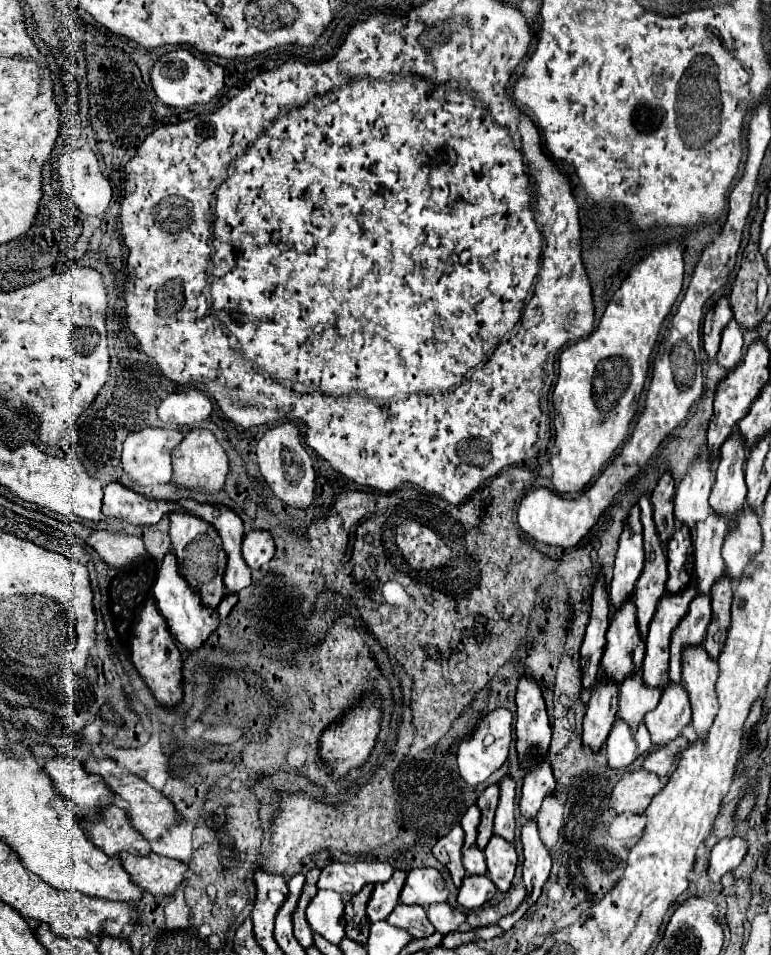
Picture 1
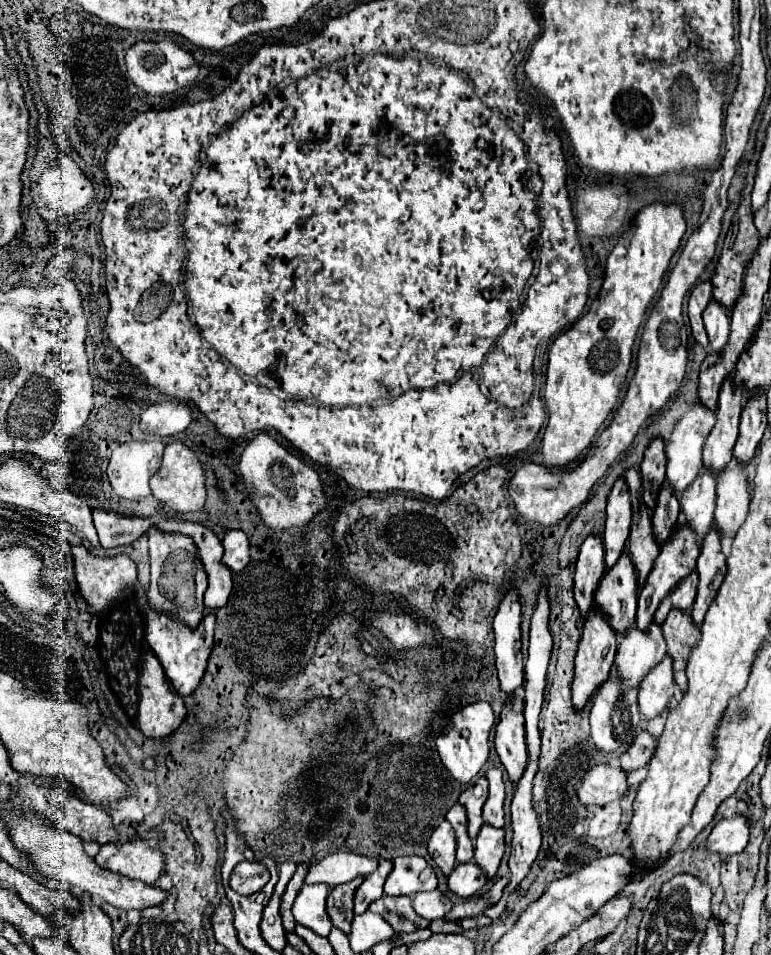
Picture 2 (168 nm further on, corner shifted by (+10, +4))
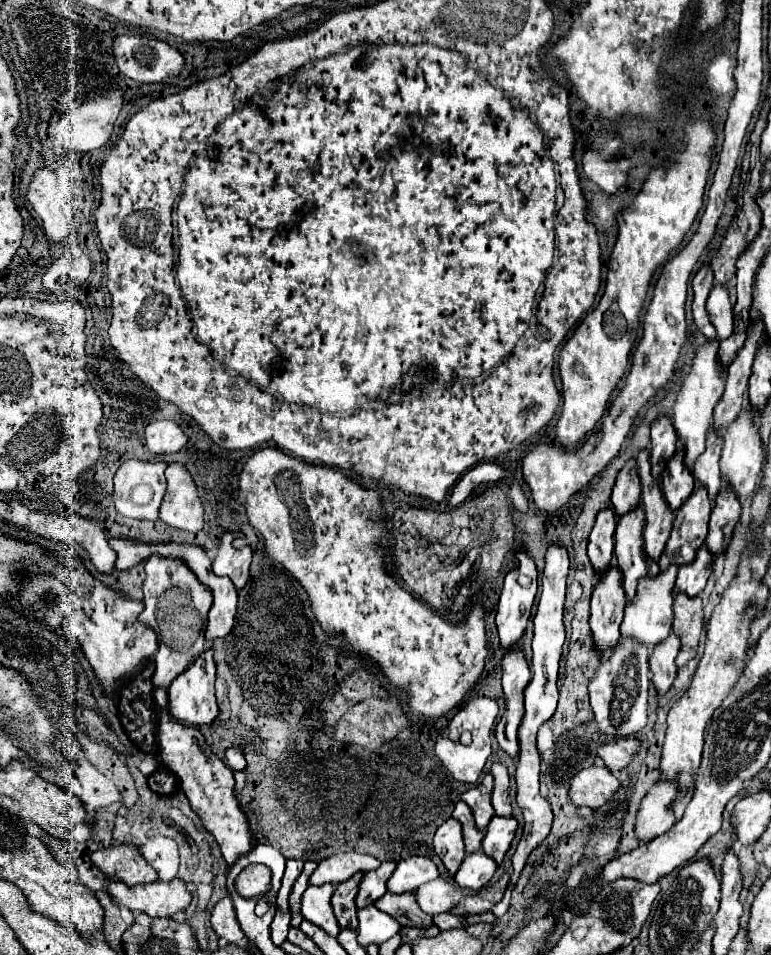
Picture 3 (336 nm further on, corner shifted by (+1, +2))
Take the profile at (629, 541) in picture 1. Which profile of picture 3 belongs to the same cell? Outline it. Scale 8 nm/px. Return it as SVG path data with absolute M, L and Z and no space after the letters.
M628 460L626 466L618 472L612 492L612 506L616 516L624 516L636 510L638 504L640 504L640 480L636 472L636 460Z

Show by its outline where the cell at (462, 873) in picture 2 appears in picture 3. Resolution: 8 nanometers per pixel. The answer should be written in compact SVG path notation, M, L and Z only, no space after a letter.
M474 852L474 856L464 858L454 880L462 888L470 888L470 890L478 892L482 886L486 886L490 882L496 868L498 868L498 864L494 864L494 860L490 860L490 856L486 856L484 852Z

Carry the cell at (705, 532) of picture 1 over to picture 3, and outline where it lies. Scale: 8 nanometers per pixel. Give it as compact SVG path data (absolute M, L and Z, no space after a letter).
M710 430L710 440L706 440L706 452L696 460L692 474L694 474L696 482L708 490L708 498L712 504L716 502L716 496L722 488L720 468L718 468L720 454L722 454L722 436L718 436L718 434L714 434L714 430Z

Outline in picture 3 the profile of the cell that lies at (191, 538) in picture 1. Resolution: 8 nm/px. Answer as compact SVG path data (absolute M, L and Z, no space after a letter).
M150 556L146 562L146 580L142 586L146 610L142 620L148 620L150 626L158 632L158 652L156 652L156 672L152 676L154 686L168 688L170 682L186 670L186 666L204 652L204 630L206 616L212 606L212 590L204 586L188 564L180 558Z

